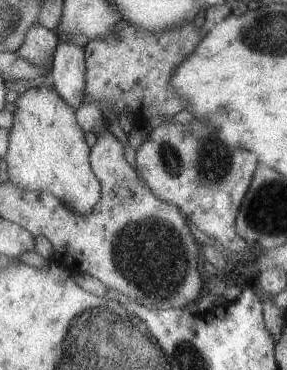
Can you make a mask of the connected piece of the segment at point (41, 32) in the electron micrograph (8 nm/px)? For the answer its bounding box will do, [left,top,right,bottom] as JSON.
[17,22,59,66]

